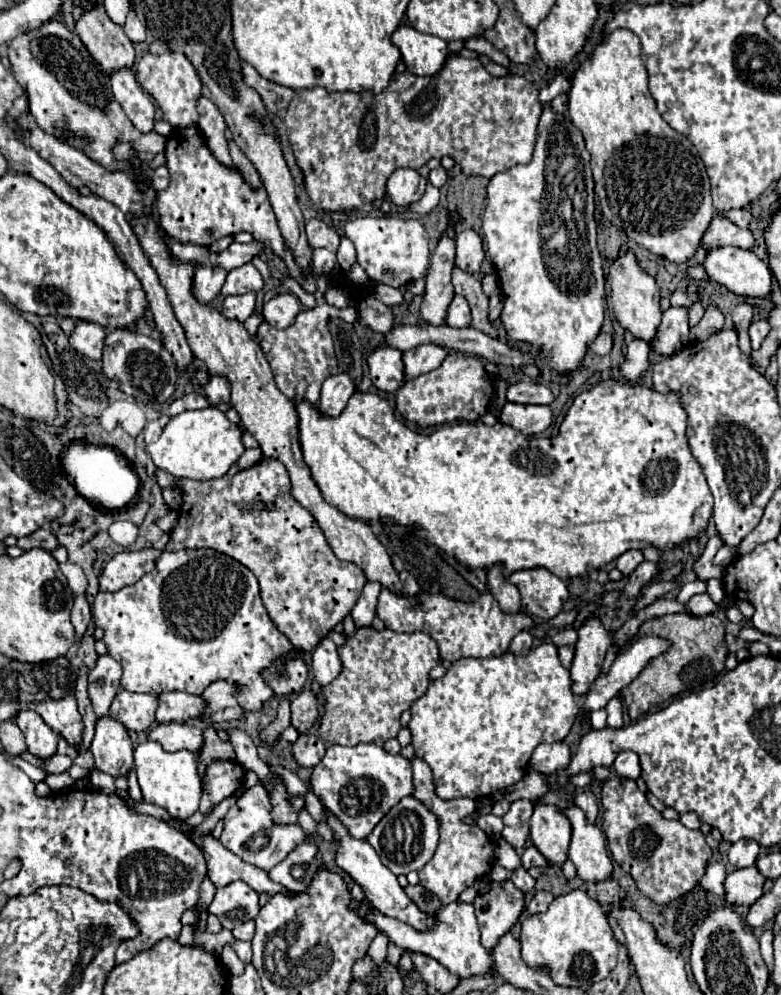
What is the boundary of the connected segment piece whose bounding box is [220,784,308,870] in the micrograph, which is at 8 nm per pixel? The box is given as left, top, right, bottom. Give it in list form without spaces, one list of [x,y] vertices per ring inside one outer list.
[[[256,784],[254,788],[246,790],[238,802],[228,810],[228,814],[224,816],[222,836],[220,842],[224,848],[238,854],[244,862],[254,864],[262,870],[272,870],[278,862],[282,862],[284,858],[288,858],[288,854],[306,842],[308,834],[306,830],[296,824],[296,822],[288,822],[288,824],[278,824],[272,818],[272,804],[270,804],[270,794],[266,792],[266,788],[262,784]]]

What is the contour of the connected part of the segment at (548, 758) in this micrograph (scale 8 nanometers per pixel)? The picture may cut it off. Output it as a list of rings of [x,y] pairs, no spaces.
[[[566,742],[540,744],[534,750],[530,766],[536,772],[542,772],[542,774],[552,774],[552,772],[558,772],[558,770],[566,770],[570,766],[570,748],[568,748],[568,744]]]

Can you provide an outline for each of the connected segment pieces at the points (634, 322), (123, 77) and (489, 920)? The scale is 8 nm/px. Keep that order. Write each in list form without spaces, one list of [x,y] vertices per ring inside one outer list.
[[[626,252],[624,256],[620,256],[612,262],[607,274],[607,283],[610,286],[614,316],[620,322],[620,326],[624,330],[628,330],[634,338],[644,340],[652,346],[652,342],[658,336],[658,326],[660,326],[660,320],[662,320],[660,288],[656,286],[656,280],[652,276],[648,276],[638,266],[638,260],[632,252]]]
[[[124,68],[124,70],[114,72],[110,80],[112,80],[114,98],[122,106],[130,122],[140,132],[152,132],[154,130],[154,104],[150,96],[146,96],[142,88],[138,86],[134,72]]]
[[[510,880],[488,882],[478,890],[474,908],[482,932],[482,946],[492,952],[498,940],[518,922],[524,910],[524,894]]]

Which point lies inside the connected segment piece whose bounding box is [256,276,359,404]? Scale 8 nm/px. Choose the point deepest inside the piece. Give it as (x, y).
(301, 356)

